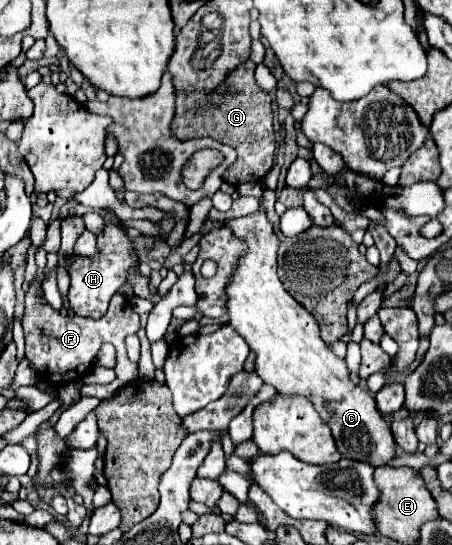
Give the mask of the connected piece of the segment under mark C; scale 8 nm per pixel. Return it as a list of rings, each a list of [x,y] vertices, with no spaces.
[[[265,209],[241,219],[231,219],[225,225],[249,247],[227,285],[227,309],[229,323],[245,337],[251,351],[257,355],[257,375],[283,395],[301,395],[309,399],[321,419],[331,427],[343,457],[365,461],[373,467],[389,465],[397,455],[397,445],[387,419],[377,411],[375,397],[351,381],[345,359],[337,357],[331,347],[323,343],[317,319],[283,289],[277,277],[279,237],[267,221]]]

